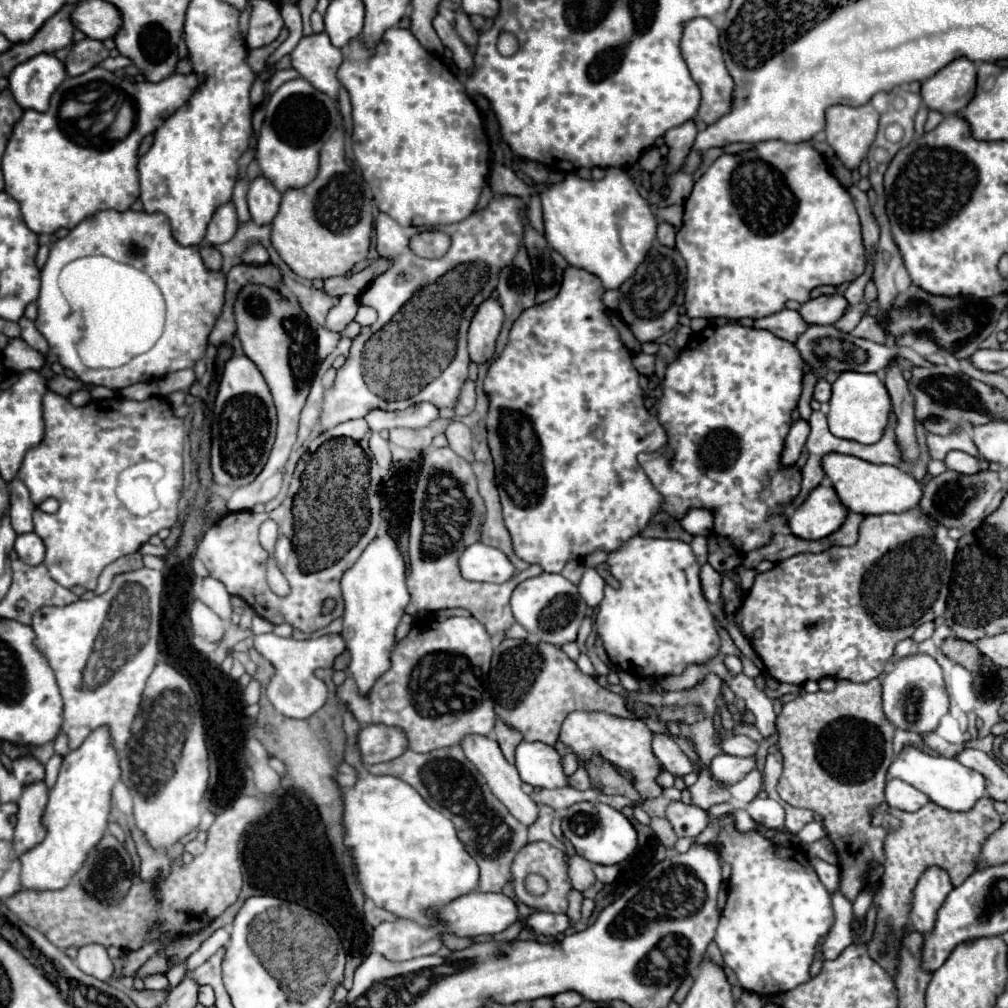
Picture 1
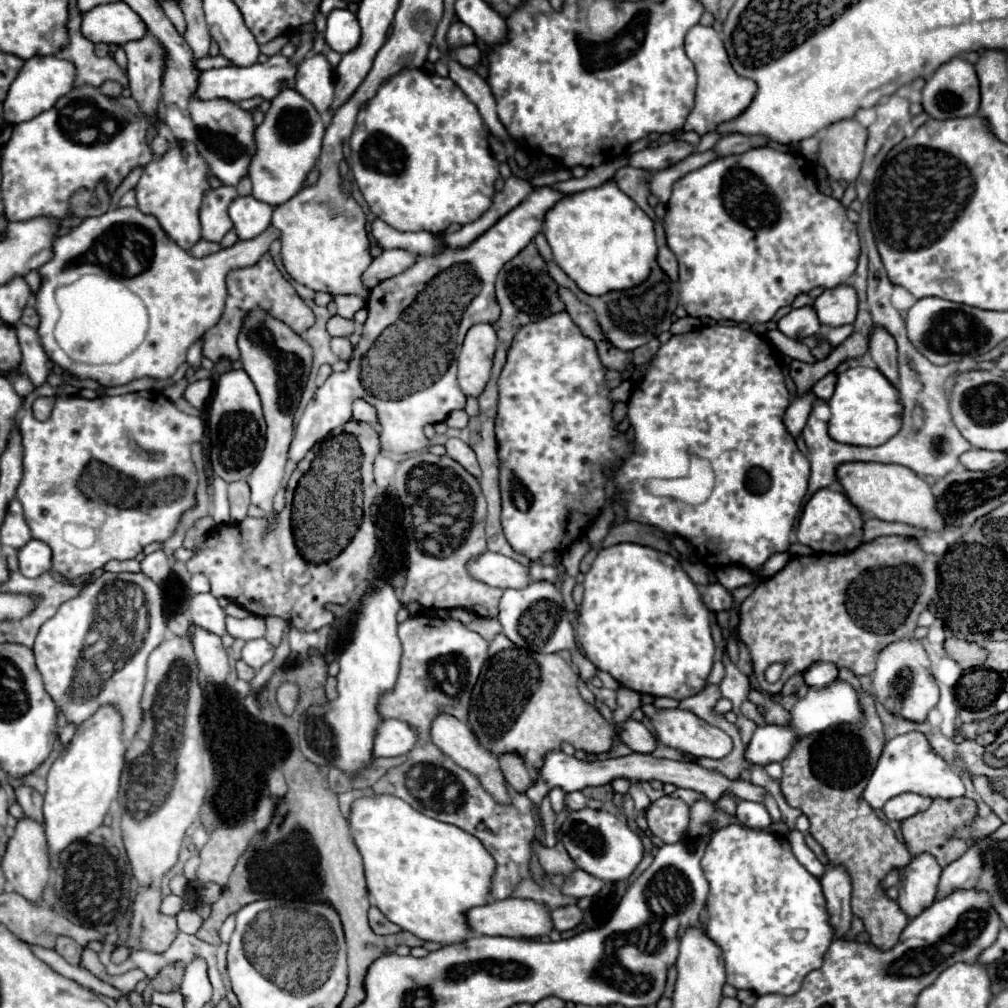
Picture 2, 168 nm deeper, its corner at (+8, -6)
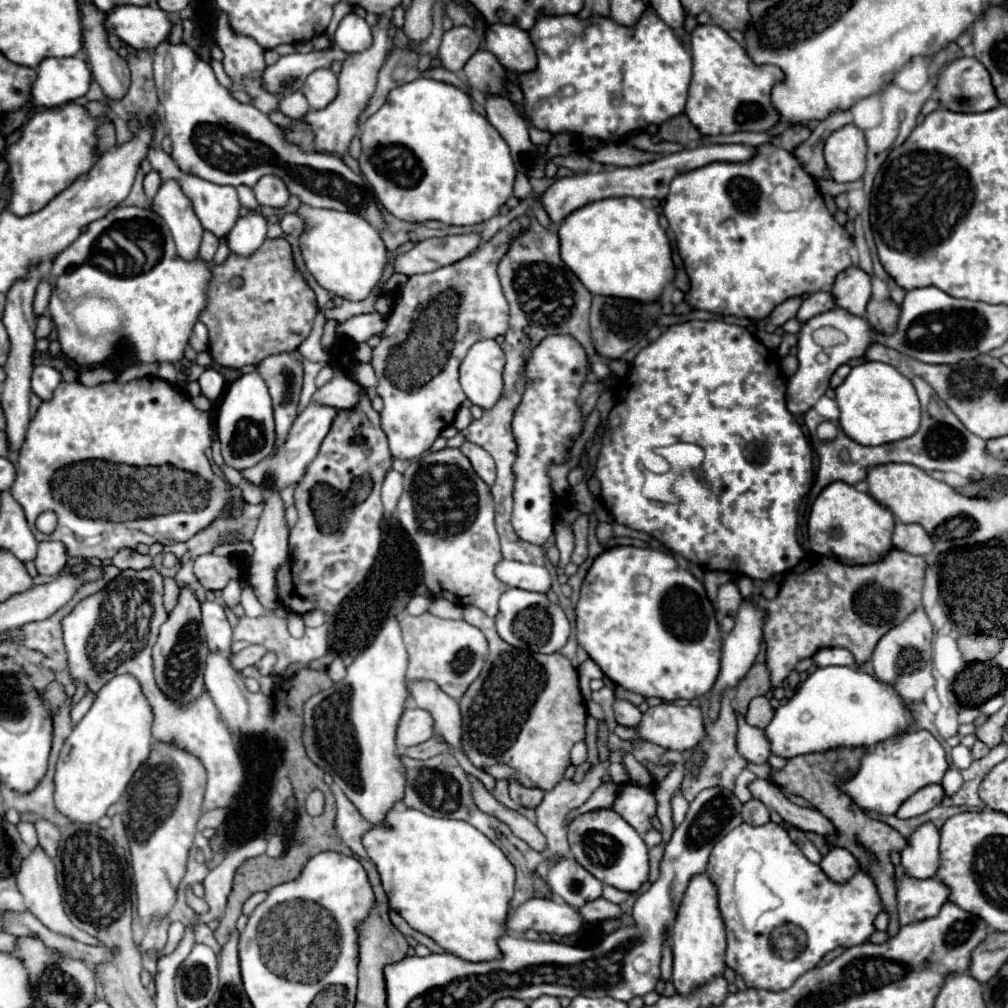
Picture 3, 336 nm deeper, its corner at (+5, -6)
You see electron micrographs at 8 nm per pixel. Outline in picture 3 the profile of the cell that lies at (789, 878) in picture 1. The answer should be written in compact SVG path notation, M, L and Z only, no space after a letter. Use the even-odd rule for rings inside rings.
M767 822L763 826L751 826L751 824L739 824L733 828L727 836L723 836L709 856L707 872L713 878L713 882L719 888L719 908L721 916L725 920L727 928L727 954L725 964L733 968L737 974L743 976L747 986L753 988L765 988L765 990L785 990L789 988L801 974L815 968L819 960L843 946L851 948L863 942L869 942L871 934L875 932L873 920L883 910L877 886L873 878L863 872L861 868L855 872L853 878L847 882L835 882L831 880L819 864L813 864L805 858L805 854L799 850L799 846L789 838L789 834L775 822ZM787 922L799 924L807 934L807 948L793 960L783 960L777 954L773 954L769 946L771 930L777 926L783 926Z

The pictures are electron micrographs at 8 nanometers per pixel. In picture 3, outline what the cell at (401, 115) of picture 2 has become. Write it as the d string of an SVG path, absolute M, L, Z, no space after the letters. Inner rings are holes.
M417 78L395 88L385 106L381 106L363 124L361 134L361 172L373 186L379 202L393 216L407 222L439 220L453 226L479 224L493 218L499 208L513 196L515 164L507 142L499 138L499 132L477 114L471 106L471 98L445 82L431 78Z

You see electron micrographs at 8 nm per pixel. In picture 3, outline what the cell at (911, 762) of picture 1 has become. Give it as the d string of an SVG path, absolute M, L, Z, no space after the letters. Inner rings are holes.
M911 730L897 740L887 740L863 754L859 770L849 780L839 780L837 786L865 812L895 814L899 806L927 784L941 784L949 764L943 746L925 730Z

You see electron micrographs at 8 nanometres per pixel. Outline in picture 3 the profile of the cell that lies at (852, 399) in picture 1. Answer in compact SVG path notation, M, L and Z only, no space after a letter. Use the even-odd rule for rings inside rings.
M863 362L835 388L835 400L841 410L843 432L863 446L881 446L909 438L919 428L921 406L915 388L895 366L883 362Z

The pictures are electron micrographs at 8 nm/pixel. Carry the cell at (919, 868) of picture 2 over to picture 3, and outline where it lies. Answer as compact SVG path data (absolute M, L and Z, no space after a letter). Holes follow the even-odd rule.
M925 822L913 830L905 848L901 850L901 864L907 868L907 876L913 878L931 878L939 868L939 830L935 824Z

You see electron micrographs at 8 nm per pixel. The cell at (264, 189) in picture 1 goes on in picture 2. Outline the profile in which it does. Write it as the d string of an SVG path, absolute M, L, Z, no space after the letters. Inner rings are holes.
M238 196L230 206L230 218L240 240L260 236L272 220L272 206L256 200L254 196Z

